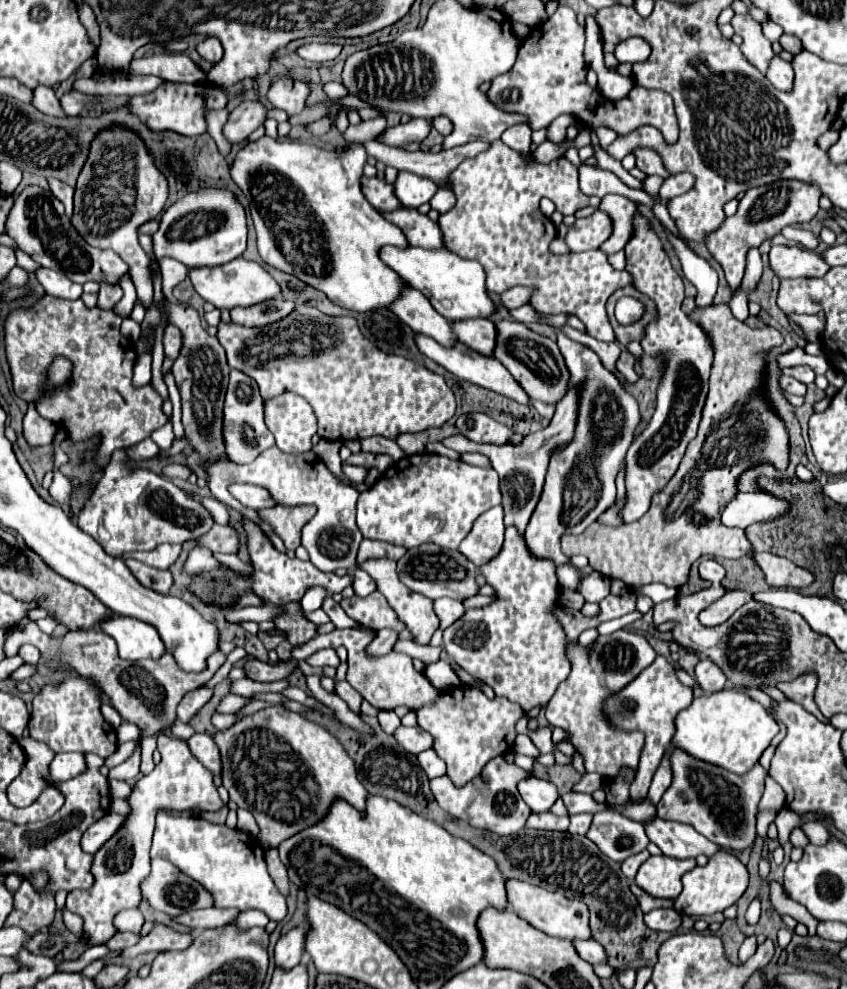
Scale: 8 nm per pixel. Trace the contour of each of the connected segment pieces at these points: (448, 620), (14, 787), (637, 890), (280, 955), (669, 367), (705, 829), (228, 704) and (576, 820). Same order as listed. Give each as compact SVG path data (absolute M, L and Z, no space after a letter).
M441 597L441 599L435 599L433 601L433 609L441 621L441 629L449 627L453 621L457 621L463 613L465 613L465 607L461 601L457 599L449 599L449 597Z
M23 737L19 745L27 755L27 763L21 775L11 783L11 799L13 803L27 803L35 801L41 789L51 781L49 763L55 753L45 743L39 743L33 737Z
M635 883L631 885L631 891L637 895L637 901L639 901L643 913L649 913L649 911L653 911L653 909L657 909L657 907L669 907L669 903L665 903L665 901L669 901L669 899L657 899L657 897L651 897L649 893L645 893L645 891L643 891L641 887L637 887Z
M309 923L297 925L279 937L275 945L275 963L283 969L291 969L301 961L305 953L305 935L309 935Z
M639 211L635 215L635 233L631 241L625 245L627 255L627 271L633 275L633 285L649 295L659 309L659 321L651 323L645 329L645 339L641 347L645 355L653 359L661 359L663 371L657 385L657 407L655 413L645 427L645 431L631 443L627 451L627 495L629 501L623 509L625 523L633 523L641 519L651 505L655 491L661 491L665 483L677 471L689 441L697 435L697 427L701 421L701 411L709 391L709 369L713 361L713 349L699 325L689 323L687 315L681 309L683 301L683 281L679 273L671 267L667 253L655 231L651 229L649 219L645 219Z
M673 751L669 761L673 781L657 803L657 815L661 819L691 825L695 831L699 831L723 849L741 851L751 847L757 837L755 811L765 789L767 769L757 763L749 773L735 775L725 771L723 767L693 759L685 751Z
M227 695L221 703L219 703L219 707L217 707L217 711L219 713L237 713L237 711L241 711L245 705L249 705L253 699L249 699L249 697L241 697L241 695Z
M581 813L581 815L571 815L569 819L571 819L569 833L573 833L573 835L585 835L589 831L589 825L591 825L591 819L593 817Z

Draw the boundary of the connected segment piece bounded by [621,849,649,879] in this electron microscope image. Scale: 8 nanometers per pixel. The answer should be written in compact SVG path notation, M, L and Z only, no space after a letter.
M645 849L645 851L641 851L641 853L637 853L637 855L631 855L629 859L625 859L625 861L621 863L621 871L625 873L625 877L627 877L627 879L635 879L637 869L641 867L641 863L643 863L647 857L649 857L649 851Z

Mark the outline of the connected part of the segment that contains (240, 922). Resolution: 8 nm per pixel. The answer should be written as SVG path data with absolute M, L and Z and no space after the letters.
M252 909L241 911L235 923L237 923L239 929L249 929L249 927L265 927L269 923L269 919L267 919L264 912Z

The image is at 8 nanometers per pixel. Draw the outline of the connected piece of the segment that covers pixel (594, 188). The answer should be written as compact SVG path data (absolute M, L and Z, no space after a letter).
M585 163L579 167L579 189L585 195L605 197L607 193L617 193L617 195L625 195L625 197L633 199L635 203L641 203L647 207L653 205L653 199L645 191L631 189L619 177L615 177L611 171L601 171L601 167L585 165Z

